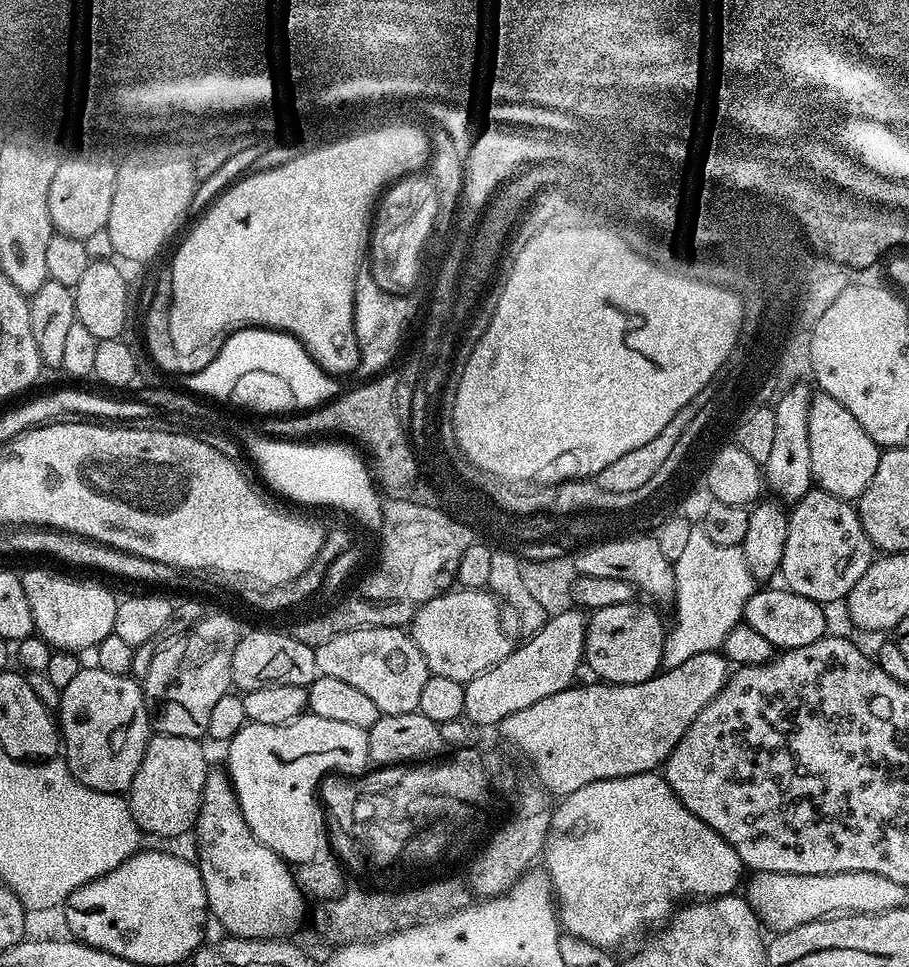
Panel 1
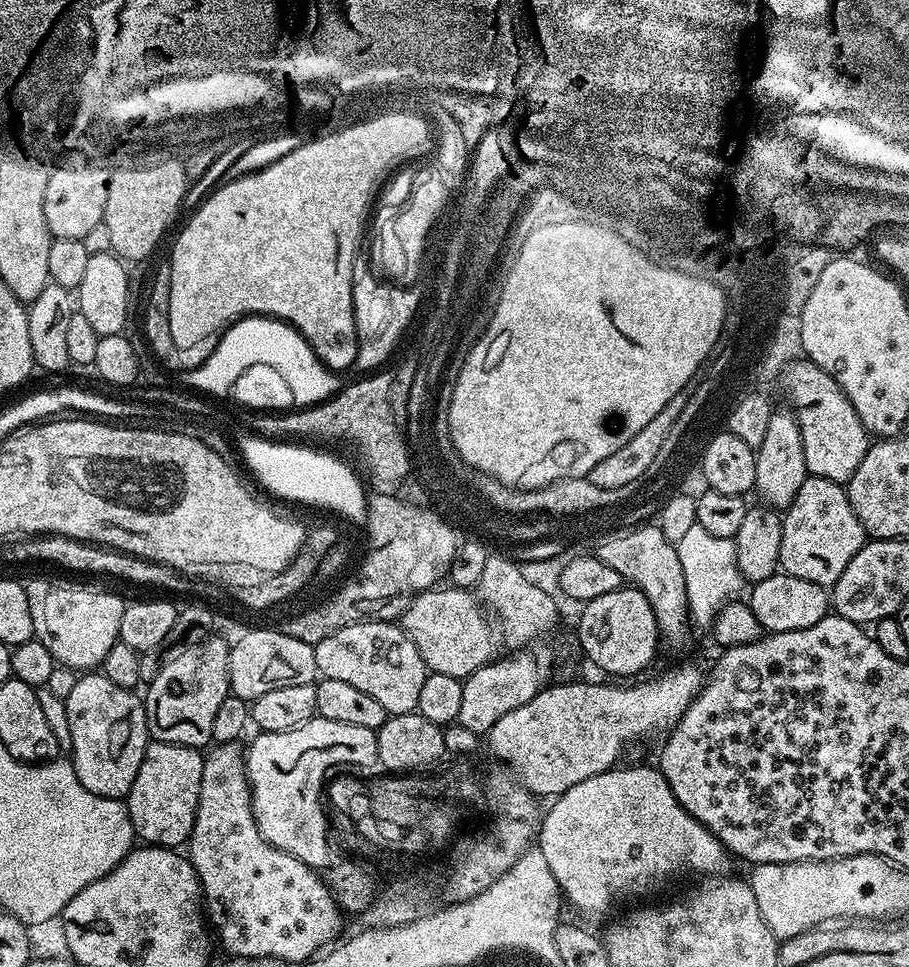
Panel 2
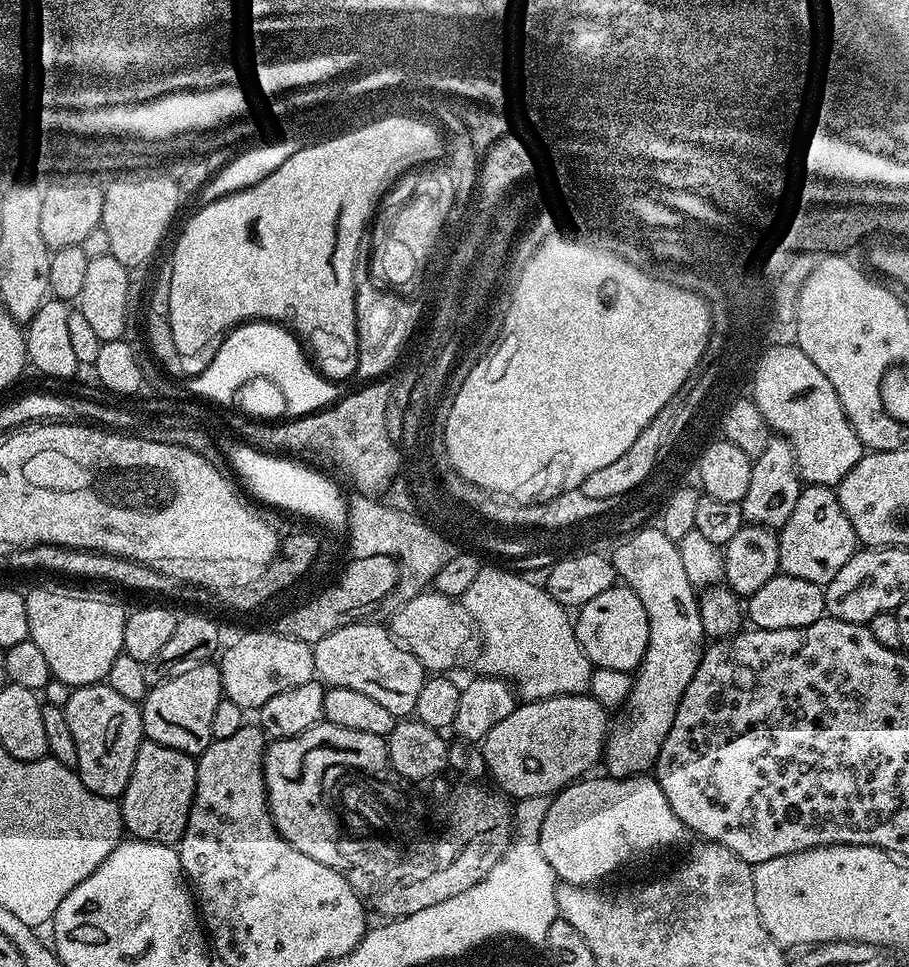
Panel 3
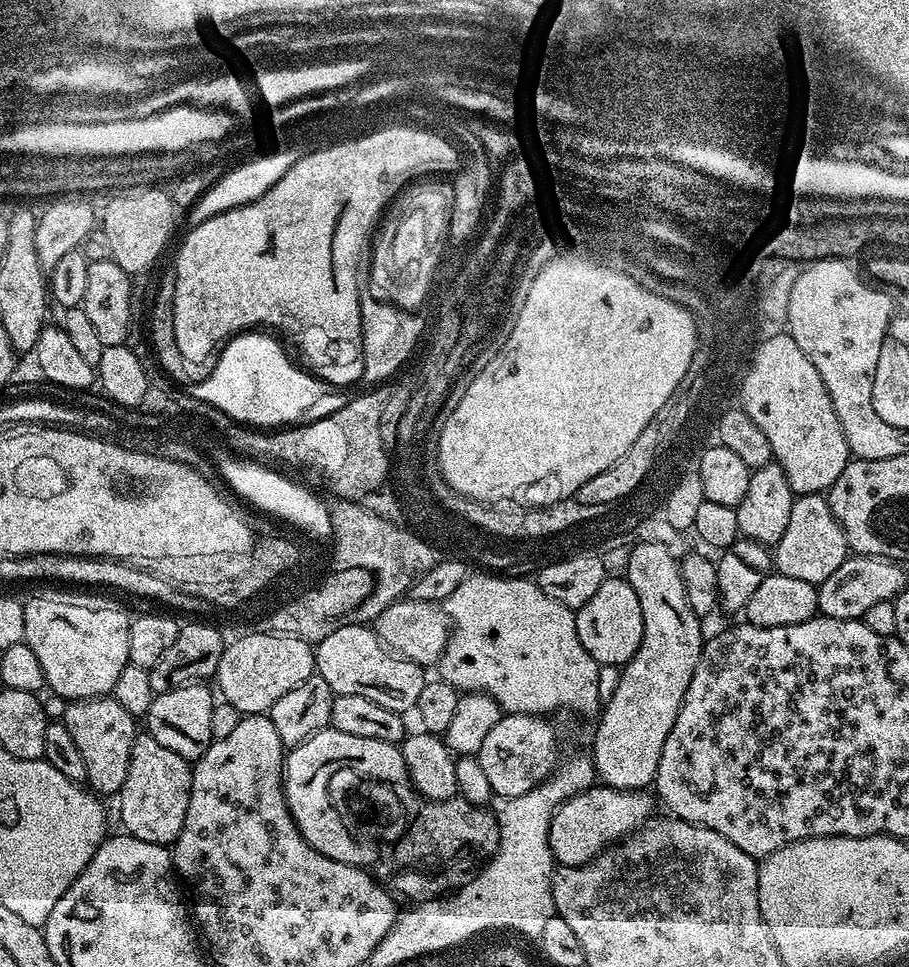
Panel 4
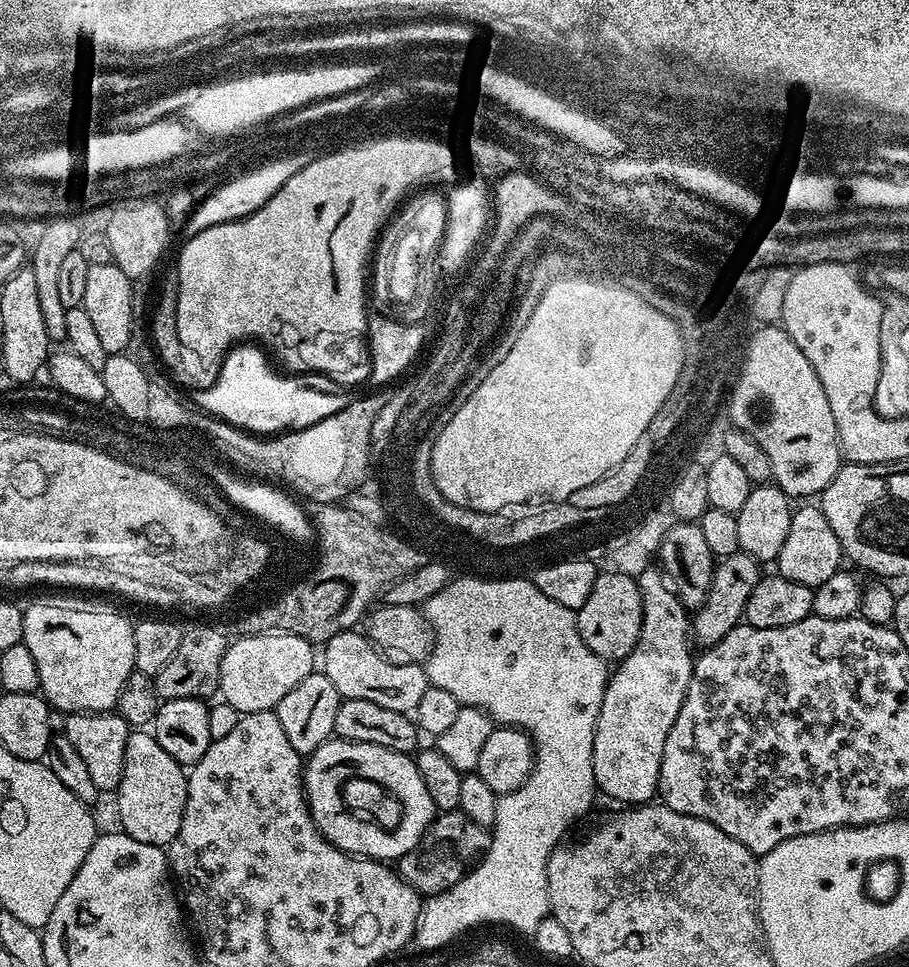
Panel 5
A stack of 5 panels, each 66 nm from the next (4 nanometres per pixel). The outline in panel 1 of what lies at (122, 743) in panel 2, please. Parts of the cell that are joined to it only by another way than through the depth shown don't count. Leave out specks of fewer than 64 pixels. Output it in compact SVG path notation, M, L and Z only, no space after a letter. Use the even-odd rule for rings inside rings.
M95 666L81 667L70 686L62 689L58 727L68 770L77 782L135 780L154 732L141 681L131 675L112 674Z

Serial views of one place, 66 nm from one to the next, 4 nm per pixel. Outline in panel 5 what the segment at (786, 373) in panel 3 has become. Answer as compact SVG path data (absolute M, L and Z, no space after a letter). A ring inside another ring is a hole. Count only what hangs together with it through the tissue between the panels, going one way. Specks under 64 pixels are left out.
M783 327L758 328L747 337L746 345L752 352L749 353L744 376L739 388L736 388L736 395L726 400L731 427L745 432L762 448L766 458L770 458L772 480L789 498L819 497L842 463L840 439L834 426L834 414L830 414L830 402L826 402L826 390L822 390L822 382L818 382L818 374L814 374L814 366L810 366L806 354L798 350Z

